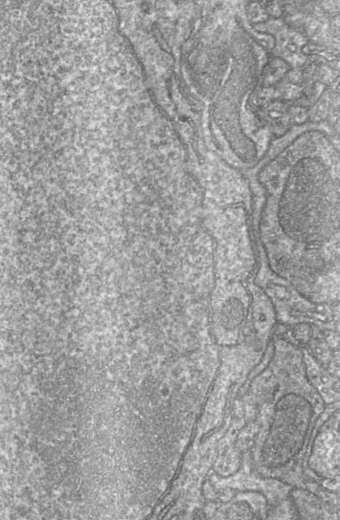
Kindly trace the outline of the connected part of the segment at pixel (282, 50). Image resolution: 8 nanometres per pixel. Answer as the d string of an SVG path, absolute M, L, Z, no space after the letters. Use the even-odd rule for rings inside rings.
M270 17L266 22L253 24L255 30L274 36L275 46L271 57L278 57L288 63L292 69L304 69L310 59L302 48L310 41L301 31L288 25L282 17Z

